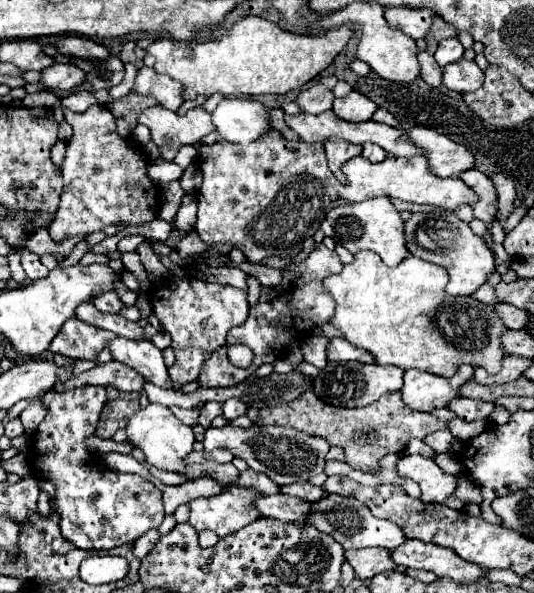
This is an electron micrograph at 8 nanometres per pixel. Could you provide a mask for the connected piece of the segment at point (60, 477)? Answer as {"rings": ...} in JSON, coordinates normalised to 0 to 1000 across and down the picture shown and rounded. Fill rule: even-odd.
{"rings":[[[148,653],[122,663],[92,659],[81,666],[81,683],[88,690],[84,707],[66,727],[66,798],[73,808],[88,808],[107,821],[103,838],[96,841],[96,858],[110,868],[110,889],[125,912],[144,919],[148,926],[215,926],[234,916],[249,916],[272,895],[294,892],[309,872],[301,828],[264,801],[249,798],[219,798],[197,791],[189,781],[174,777],[167,757],[159,754],[159,740],[178,734],[185,696],[200,676],[197,653]]]}

